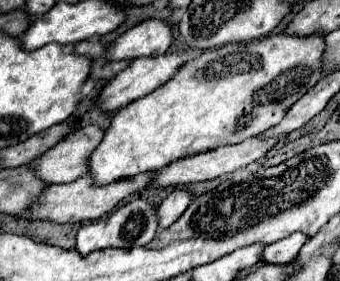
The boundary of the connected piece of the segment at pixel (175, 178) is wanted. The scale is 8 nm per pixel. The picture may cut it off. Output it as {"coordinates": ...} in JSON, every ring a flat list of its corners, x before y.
{"coordinates":[[255,135,243,143,237,143,237,145,223,145,223,147,217,147,217,149,211,149,211,151,205,151,205,153,197,153,197,155,191,155,191,157,183,157,179,161,173,161,171,165,167,165,165,169,161,169,159,173,155,173,155,179,153,183,159,185,159,187,169,187,169,185,187,185,187,183,193,183,193,181,207,181,207,179,215,179,219,175,225,175,225,173,231,173,235,169,241,169,261,157,265,157,265,153,277,145,285,135,277,135,277,137,261,137,261,135]]}

